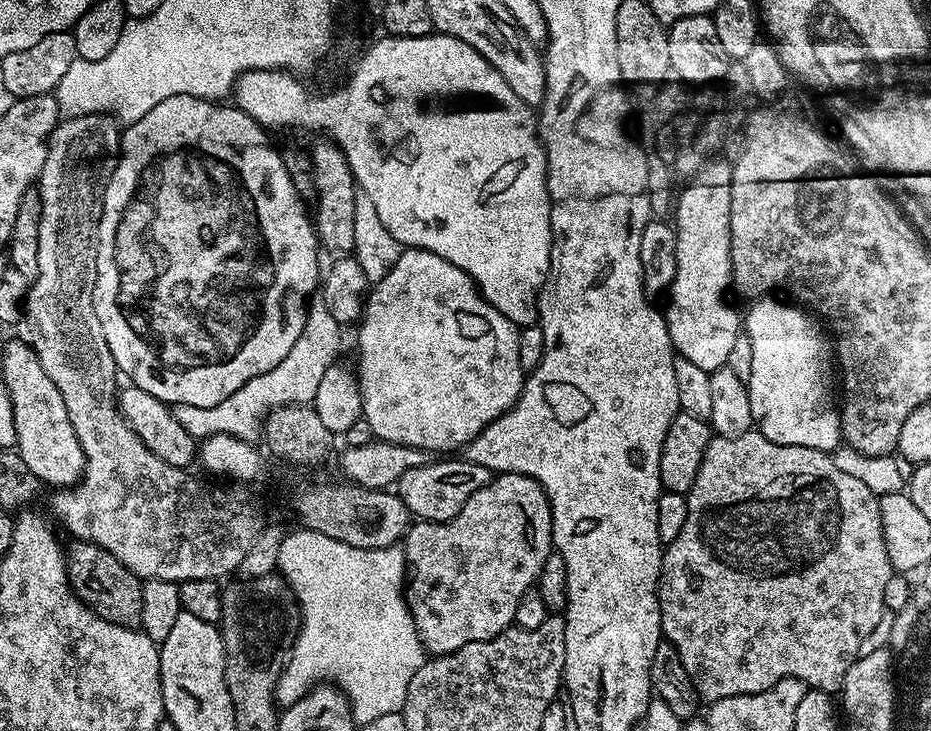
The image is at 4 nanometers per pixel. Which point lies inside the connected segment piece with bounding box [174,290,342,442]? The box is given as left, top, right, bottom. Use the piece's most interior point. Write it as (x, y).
(295, 380)

